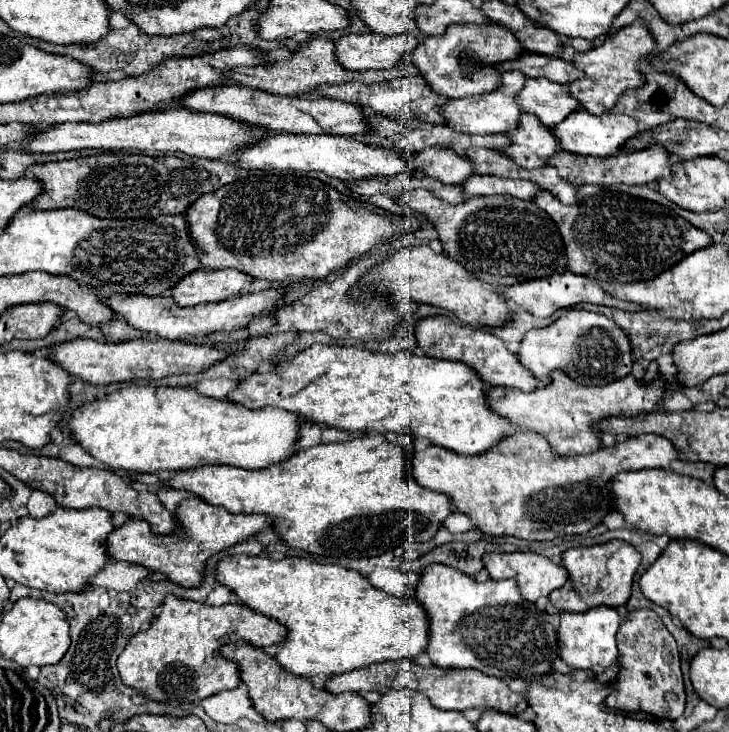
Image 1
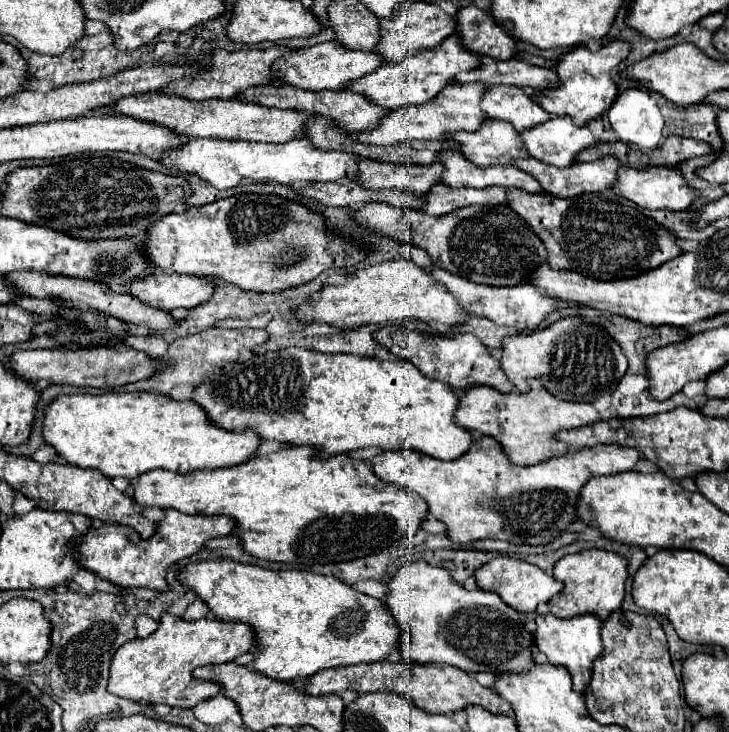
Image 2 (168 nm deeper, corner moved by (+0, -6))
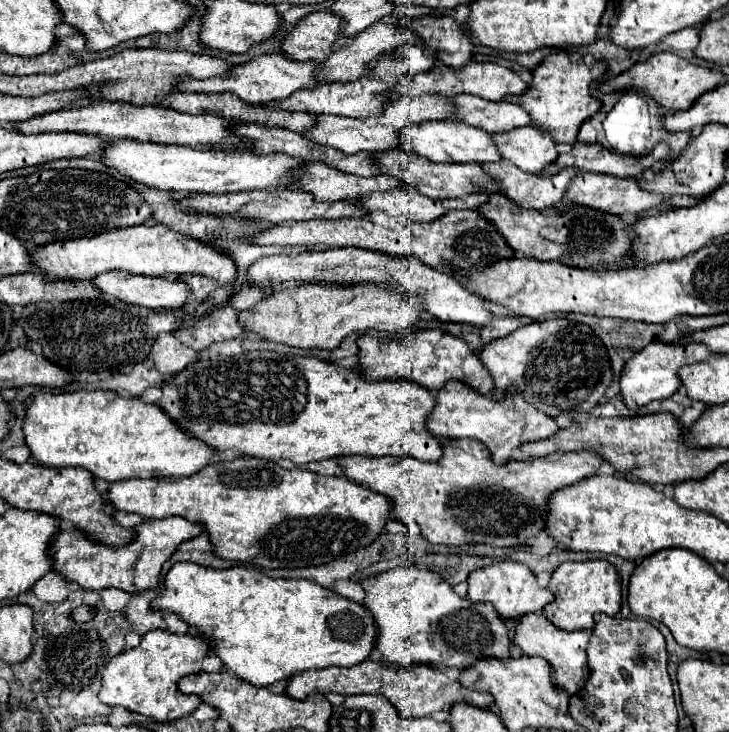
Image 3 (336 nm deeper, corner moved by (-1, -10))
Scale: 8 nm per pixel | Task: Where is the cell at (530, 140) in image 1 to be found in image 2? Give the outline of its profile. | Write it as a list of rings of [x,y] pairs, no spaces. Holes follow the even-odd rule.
[[[487,120],[477,132],[459,132],[455,138],[465,158],[477,166],[511,166],[517,158],[529,158],[521,134],[503,120]]]

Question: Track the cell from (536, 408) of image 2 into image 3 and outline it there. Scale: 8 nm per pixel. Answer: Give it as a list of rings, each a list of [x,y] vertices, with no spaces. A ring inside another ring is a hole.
[[[450,380],[436,392],[436,404],[426,420],[426,430],[438,440],[476,438],[488,448],[496,464],[504,464],[508,462],[512,450],[516,450],[518,446],[532,440],[544,440],[556,434],[560,428],[550,416],[538,412],[532,404],[524,402],[524,398],[520,396],[492,400],[482,394],[476,394],[474,390],[468,390],[468,386],[464,386],[462,382]]]

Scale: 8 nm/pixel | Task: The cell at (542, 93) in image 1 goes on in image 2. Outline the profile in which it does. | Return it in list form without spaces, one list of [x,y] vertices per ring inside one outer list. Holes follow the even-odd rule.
[[[489,86],[483,96],[483,110],[489,118],[511,122],[519,132],[553,118],[521,86]]]

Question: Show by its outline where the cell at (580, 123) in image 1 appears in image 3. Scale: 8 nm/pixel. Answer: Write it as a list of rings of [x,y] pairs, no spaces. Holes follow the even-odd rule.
[[[534,126],[492,134],[492,140],[500,156],[524,172],[538,174],[558,156],[550,134],[544,134],[544,130],[536,130]]]

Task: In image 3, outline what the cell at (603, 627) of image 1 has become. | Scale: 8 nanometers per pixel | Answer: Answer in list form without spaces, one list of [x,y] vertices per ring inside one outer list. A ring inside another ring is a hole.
[[[524,614],[520,616],[516,630],[514,630],[514,642],[522,648],[528,656],[540,656],[544,658],[552,668],[552,682],[568,692],[570,696],[576,694],[586,678],[588,678],[588,664],[586,664],[586,646],[592,636],[592,630],[576,630],[576,632],[562,632],[554,624],[550,624],[542,614]]]

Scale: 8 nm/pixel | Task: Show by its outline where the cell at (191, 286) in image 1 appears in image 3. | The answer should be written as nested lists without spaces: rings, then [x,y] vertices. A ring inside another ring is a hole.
[[[122,270],[104,272],[92,282],[100,292],[108,292],[118,300],[140,304],[146,308],[178,310],[186,304],[186,298],[190,294],[188,286],[178,280],[166,280],[160,276],[138,276]]]

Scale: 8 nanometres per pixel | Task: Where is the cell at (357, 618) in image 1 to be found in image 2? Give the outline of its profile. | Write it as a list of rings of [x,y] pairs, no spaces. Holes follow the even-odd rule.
[[[203,560],[185,566],[179,572],[179,580],[195,590],[219,620],[245,622],[255,630],[259,658],[253,662],[253,668],[273,680],[291,682],[297,678],[309,678],[327,668],[379,662],[373,658],[387,658],[401,642],[401,628],[395,618],[391,618],[385,604],[357,592],[339,578],[307,570],[267,570],[233,560]]]

